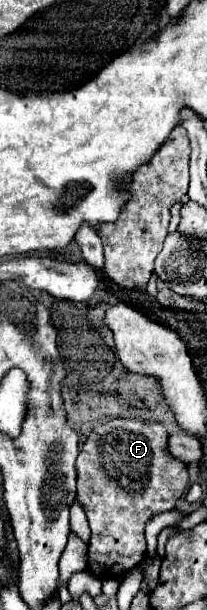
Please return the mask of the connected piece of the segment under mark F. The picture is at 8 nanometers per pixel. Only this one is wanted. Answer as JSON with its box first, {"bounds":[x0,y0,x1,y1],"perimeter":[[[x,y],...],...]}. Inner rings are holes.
{"bounds":[78,418,188,580],"perimeter":[[[112,418],[98,422],[88,434],[78,460],[78,496],[86,510],[90,522],[90,542],[88,542],[88,572],[100,580],[120,578],[128,570],[136,568],[146,556],[144,528],[160,512],[172,510],[182,498],[188,486],[186,464],[172,456],[168,450],[168,434],[160,424],[142,424],[140,420]]]}

